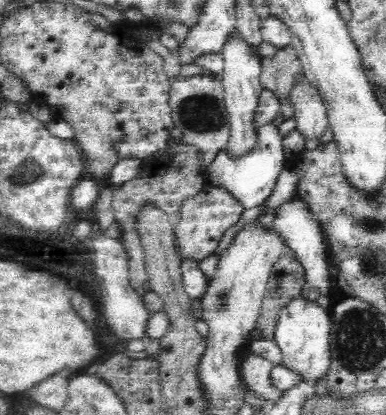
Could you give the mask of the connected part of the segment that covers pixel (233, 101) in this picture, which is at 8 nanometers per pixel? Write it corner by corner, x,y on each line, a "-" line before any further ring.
236,28
227,34
220,53
223,58
223,69
219,79
224,90
223,99
226,112
232,123
231,136
227,144
232,151
232,157
237,157
256,142
256,132
251,127
251,112
257,107
259,96
263,92
259,81
261,56
257,53
257,48
250,45

